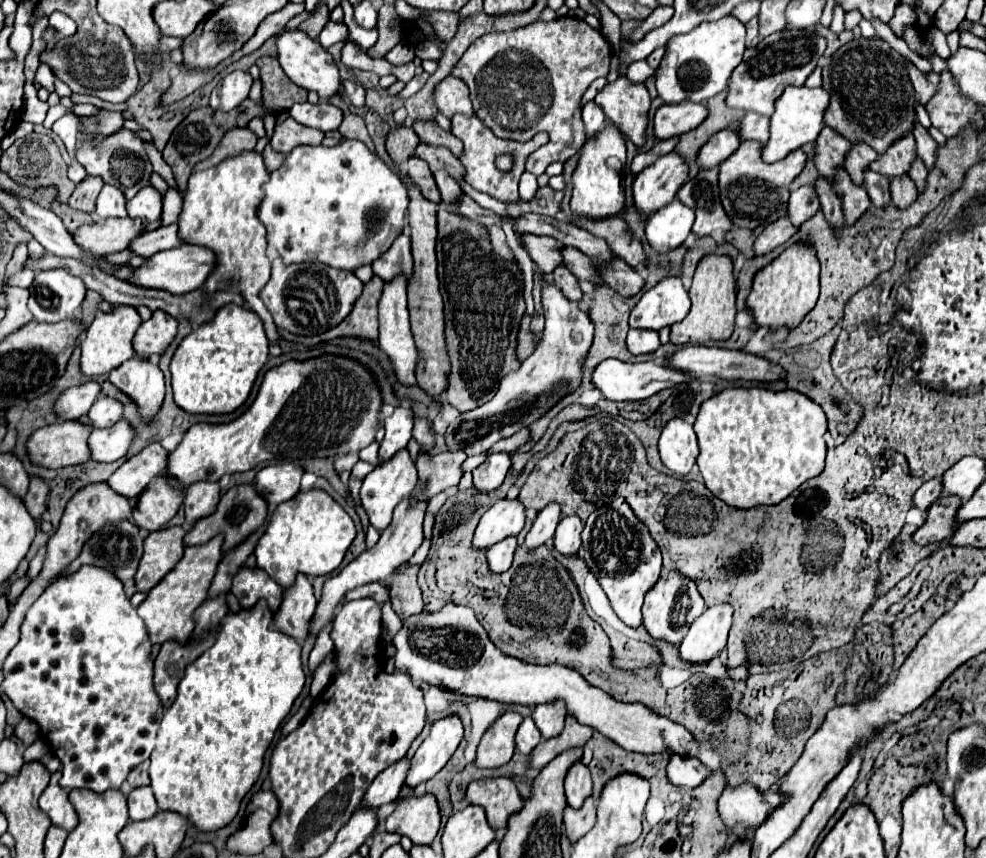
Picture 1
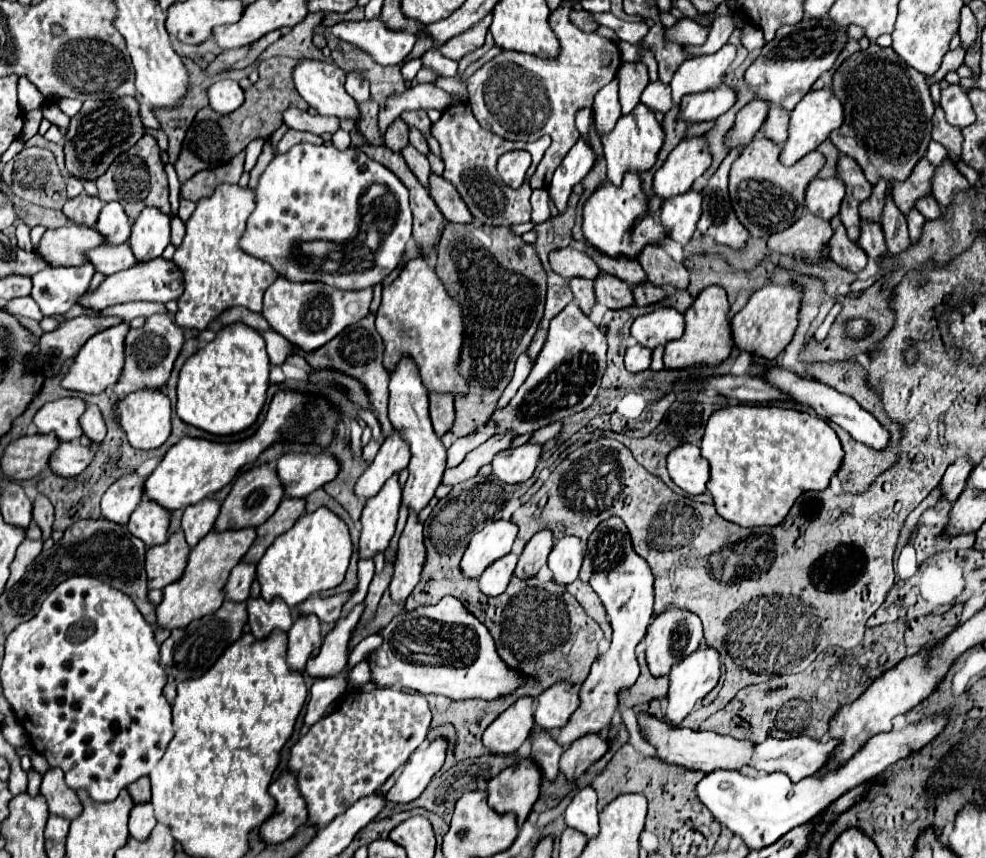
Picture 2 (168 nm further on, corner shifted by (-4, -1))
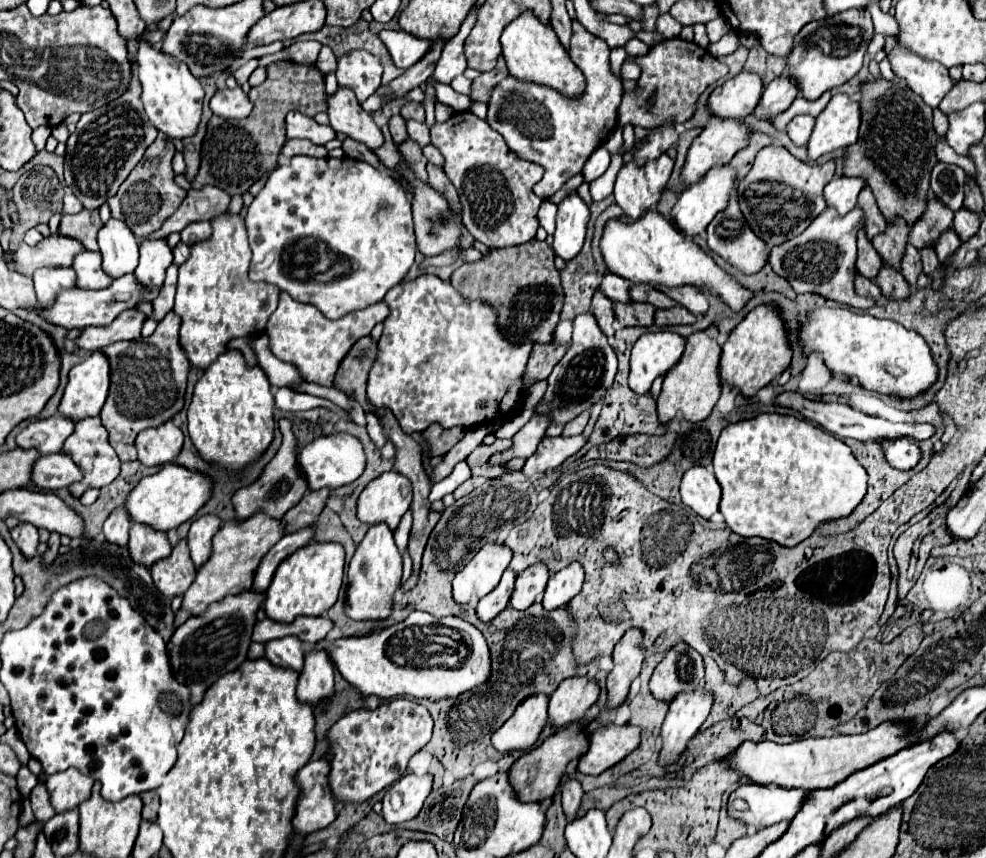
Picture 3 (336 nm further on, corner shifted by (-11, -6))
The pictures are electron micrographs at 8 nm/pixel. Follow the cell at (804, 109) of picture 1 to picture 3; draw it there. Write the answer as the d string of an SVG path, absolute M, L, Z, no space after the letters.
M836 94L818 114L812 136L806 144L808 160L814 162L822 154L846 148L858 140L860 106L856 96Z

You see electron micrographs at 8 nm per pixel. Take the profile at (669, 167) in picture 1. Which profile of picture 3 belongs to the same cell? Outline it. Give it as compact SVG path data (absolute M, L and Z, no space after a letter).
M716 116L704 126L700 136L694 138L684 168L680 172L680 180L684 184L700 182L708 168L716 164L728 164L732 156L748 144L748 128L738 120L718 120Z

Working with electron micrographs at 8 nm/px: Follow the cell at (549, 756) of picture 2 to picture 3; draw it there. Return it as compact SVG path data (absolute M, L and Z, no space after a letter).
M564 776L560 782L560 794L562 794L562 808L568 816L568 820L574 820L576 810L578 810L580 800L582 800L582 794L584 794L580 782L576 782L576 778Z

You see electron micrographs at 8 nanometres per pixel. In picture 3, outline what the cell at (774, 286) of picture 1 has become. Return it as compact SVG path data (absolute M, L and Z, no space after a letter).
M760 304L730 332L728 340L722 346L720 360L720 378L730 386L738 386L744 396L756 394L778 374L782 374L792 360L792 348L788 338L788 328L782 318L778 304Z

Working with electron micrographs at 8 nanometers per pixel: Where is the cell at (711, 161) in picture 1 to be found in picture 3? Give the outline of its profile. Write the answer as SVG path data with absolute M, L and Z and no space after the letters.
M780 76L764 88L764 94L762 94L758 106L754 108L754 114L756 114L756 118L762 118L762 120L774 120L778 114L782 114L794 102L796 96L798 96L796 84L792 84L792 80L788 80L788 76Z

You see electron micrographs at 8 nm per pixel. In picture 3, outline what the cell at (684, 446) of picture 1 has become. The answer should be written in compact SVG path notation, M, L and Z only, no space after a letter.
M692 466L682 476L680 496L682 502L692 508L698 516L710 518L718 510L720 484L714 478L714 472L706 466Z

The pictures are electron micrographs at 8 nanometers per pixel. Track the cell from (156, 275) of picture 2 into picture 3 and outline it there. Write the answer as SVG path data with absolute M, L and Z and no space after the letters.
M120 276L116 278L108 288L102 290L82 290L82 288L72 288L60 292L56 304L52 308L42 310L42 318L56 326L64 328L86 328L86 326L108 326L120 312L136 308L144 298L144 288L136 284L136 276Z

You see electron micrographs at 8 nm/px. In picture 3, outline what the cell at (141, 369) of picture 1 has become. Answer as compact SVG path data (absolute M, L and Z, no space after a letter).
M172 420L160 424L160 428L146 428L136 436L138 460L146 466L168 464L176 460L184 442L184 434Z

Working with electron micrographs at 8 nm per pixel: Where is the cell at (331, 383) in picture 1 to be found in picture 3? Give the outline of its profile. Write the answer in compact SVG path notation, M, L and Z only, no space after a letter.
M172 462L164 464L160 472L138 482L138 486L126 498L126 510L134 522L150 524L156 530L168 532L190 520L204 506L204 500L208 500L208 492L212 492L212 478L208 474Z

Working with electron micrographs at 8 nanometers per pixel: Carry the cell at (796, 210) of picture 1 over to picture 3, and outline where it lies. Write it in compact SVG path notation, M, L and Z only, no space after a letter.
M848 176L834 178L824 188L824 200L840 216L844 216L856 206L856 198L864 186L866 186L864 178L848 178Z

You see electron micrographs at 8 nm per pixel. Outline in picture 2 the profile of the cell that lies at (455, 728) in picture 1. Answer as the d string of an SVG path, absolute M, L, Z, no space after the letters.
M441 737L435 739L427 749L417 749L405 763L397 783L387 791L385 799L391 803L415 801L423 793L431 777L441 769L445 761L445 751L447 741Z

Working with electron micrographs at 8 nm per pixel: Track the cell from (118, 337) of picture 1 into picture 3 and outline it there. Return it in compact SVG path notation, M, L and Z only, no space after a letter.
M100 350L92 352L84 362L76 364L68 374L68 384L58 412L72 420L96 416L108 398L110 364Z

